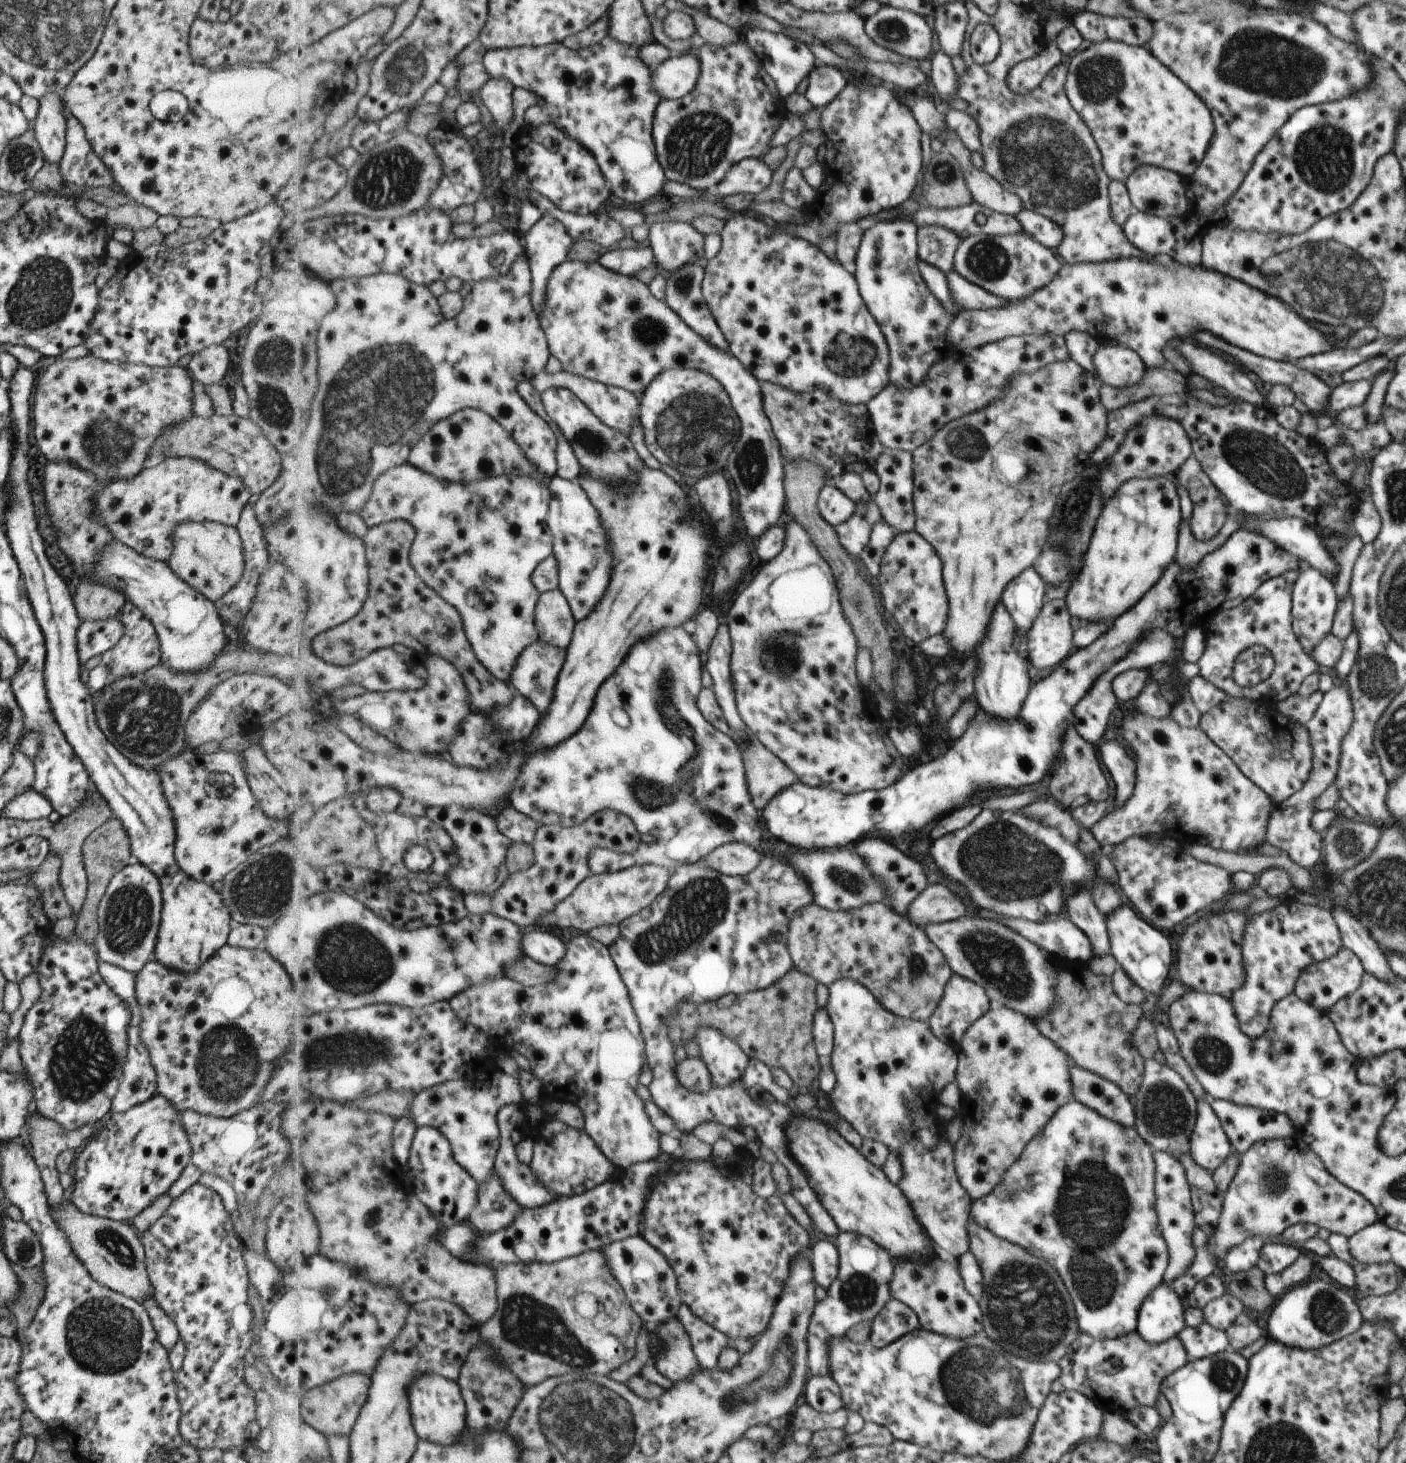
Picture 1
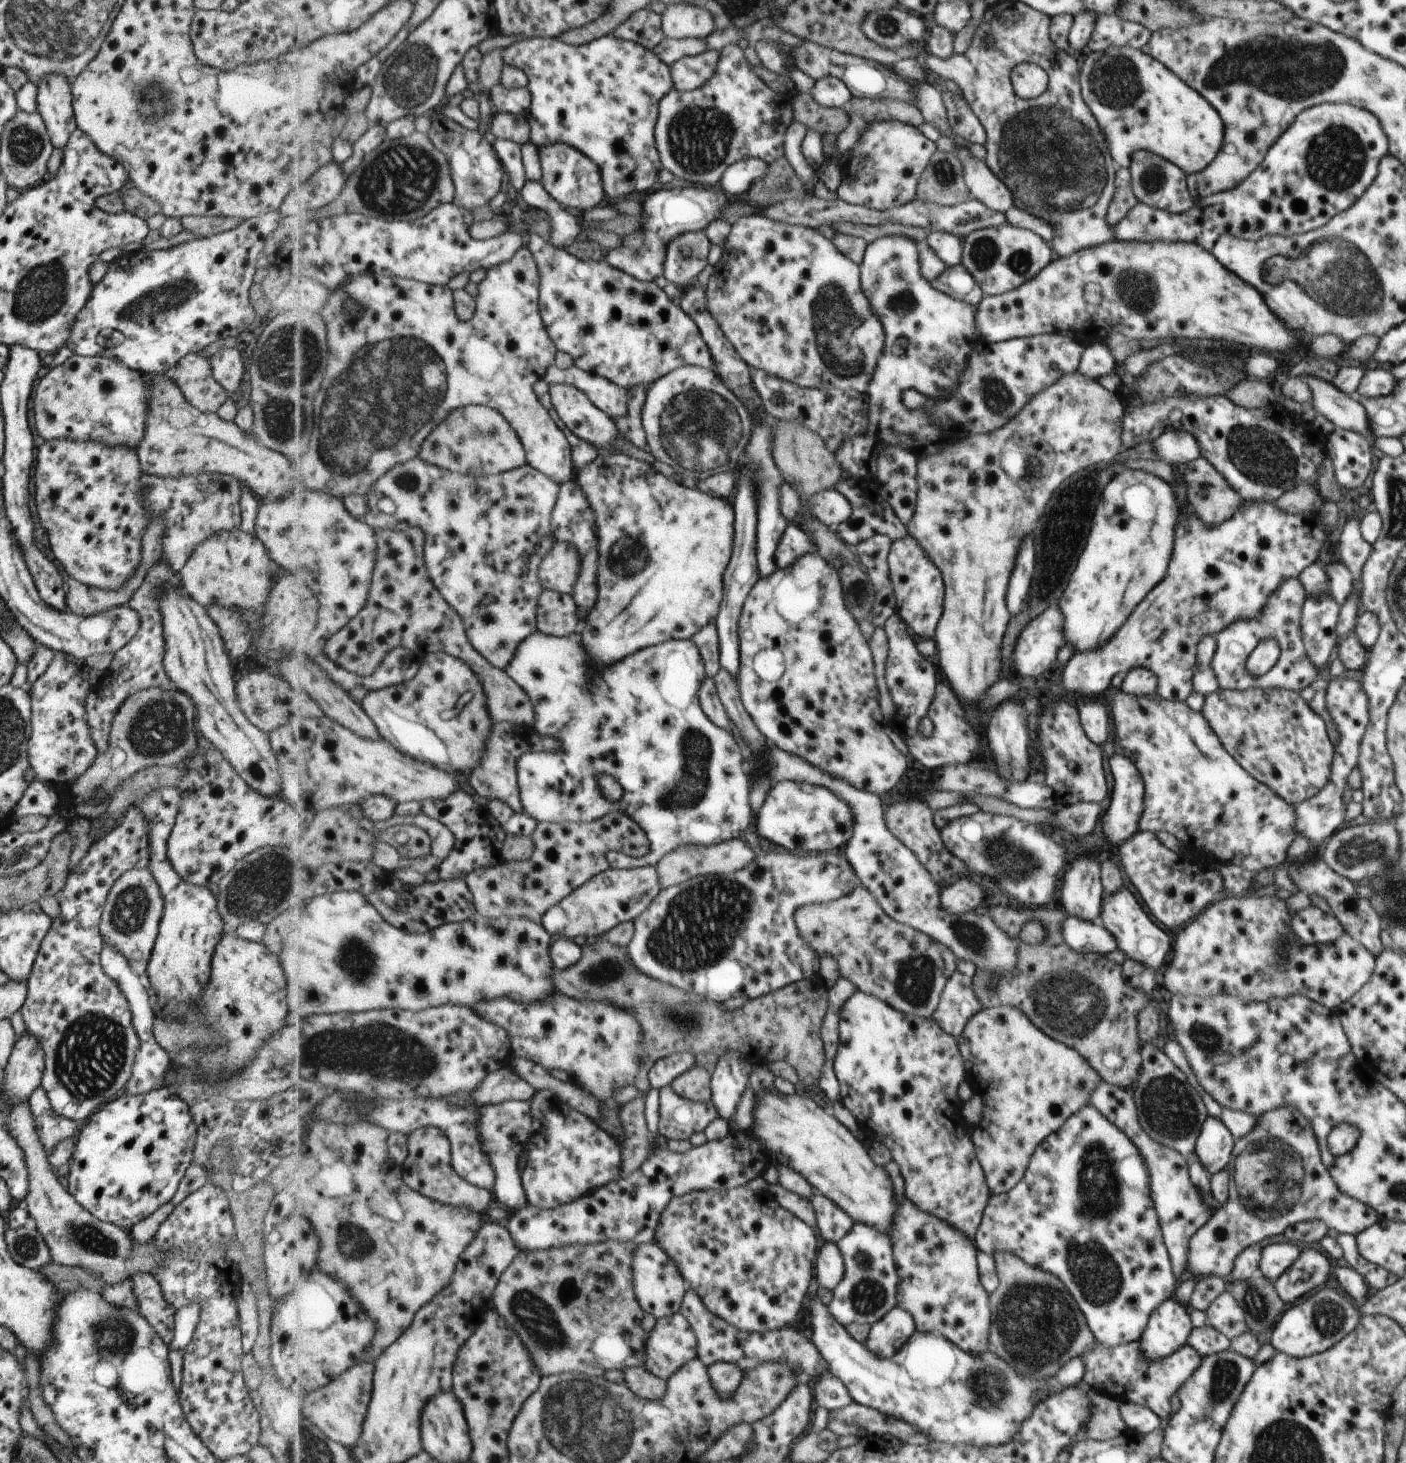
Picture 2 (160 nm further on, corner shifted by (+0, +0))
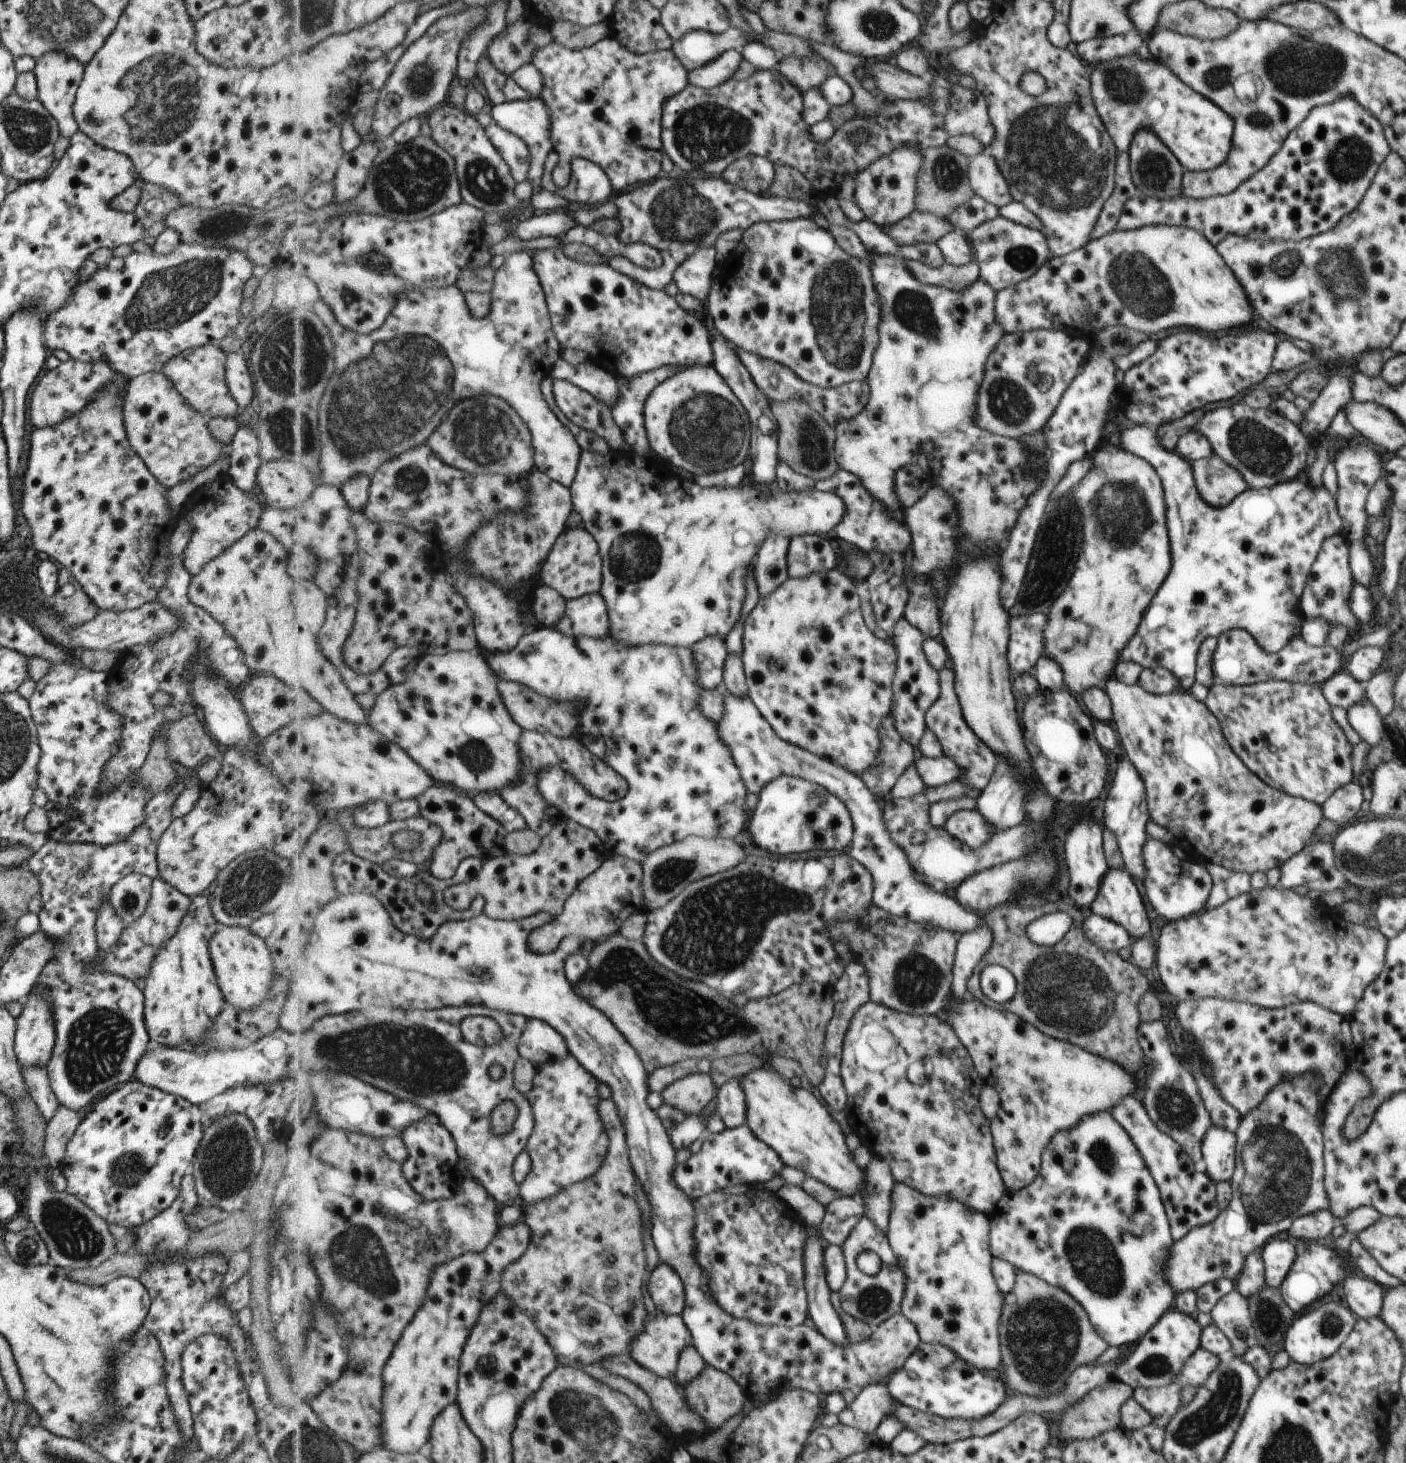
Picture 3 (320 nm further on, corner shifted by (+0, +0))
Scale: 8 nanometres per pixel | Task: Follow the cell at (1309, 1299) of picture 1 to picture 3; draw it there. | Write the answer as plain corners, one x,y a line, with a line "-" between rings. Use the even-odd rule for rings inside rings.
1335,1302
1317,1304
1315,1308
1297,1314
1289,1329
1286,1330
1283,1343
1283,1350
1287,1352
1290,1361
1302,1365
1312,1365
1315,1362
1331,1356
1347,1335
1353,1330
1353,1314
1347,1308
1341,1308

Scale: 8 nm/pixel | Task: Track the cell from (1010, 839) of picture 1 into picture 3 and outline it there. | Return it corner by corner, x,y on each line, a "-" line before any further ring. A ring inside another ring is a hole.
976,809
957,811
945,828
969,848
979,848
993,836
995,829

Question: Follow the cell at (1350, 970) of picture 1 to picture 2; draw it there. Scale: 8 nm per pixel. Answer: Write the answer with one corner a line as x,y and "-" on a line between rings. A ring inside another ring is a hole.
1247,892
1240,897
1220,896
1211,906
1205,907
1192,923
1174,933
1172,955
1162,970
1163,988
1172,995
1181,996
1210,997
1226,994
1237,997
1241,1003
1258,1003
1272,998
1299,995
1335,1010
1370,979
1375,956
1345,932
1333,943
1309,945
1305,948
1293,946
1289,955
1281,955
1285,940
1291,936
1288,926
1295,913
1276,895
1257,896

